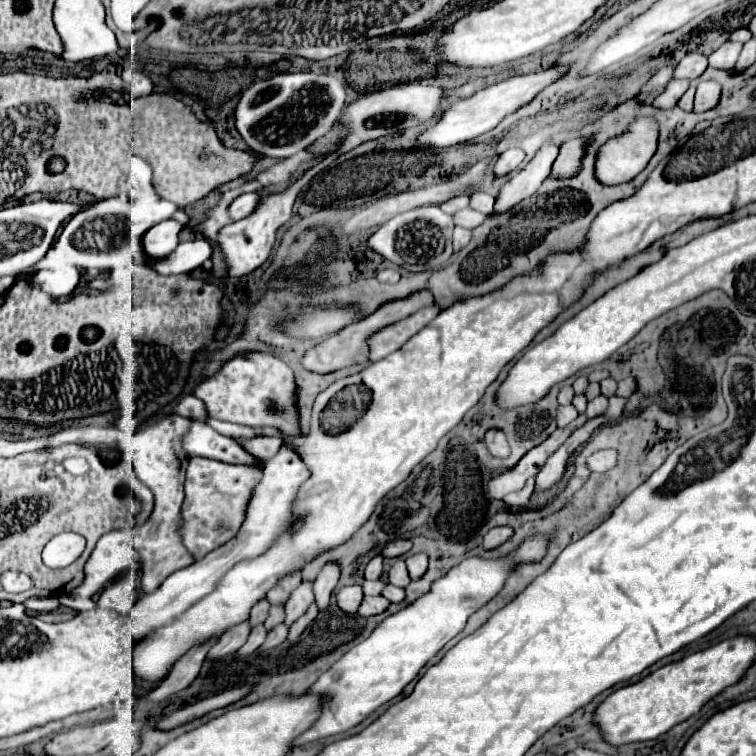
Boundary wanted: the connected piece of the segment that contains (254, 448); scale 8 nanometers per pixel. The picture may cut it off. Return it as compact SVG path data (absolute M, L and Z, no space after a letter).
M253 438L253 440L237 440L251 456L259 458L261 462L275 456L275 452L283 446L283 440L279 438Z

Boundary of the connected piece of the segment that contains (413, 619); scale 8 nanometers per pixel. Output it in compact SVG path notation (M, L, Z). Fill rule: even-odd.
M531 536L507 560L463 560L459 566L449 570L447 576L435 580L429 594L387 616L365 642L349 650L327 672L323 672L315 684L305 690L307 694L317 694L323 698L321 716L307 732L295 738L293 746L303 746L319 738L347 732L361 724L375 708L395 698L419 674L419 670L465 628L467 618L503 588L503 582L509 576L513 564L525 560L541 560L545 552L547 536Z

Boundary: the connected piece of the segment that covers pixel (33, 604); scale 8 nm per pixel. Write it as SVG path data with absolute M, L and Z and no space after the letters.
M29 598L25 600L25 608L33 610L33 612L53 612L55 608L59 608L59 600L57 598Z

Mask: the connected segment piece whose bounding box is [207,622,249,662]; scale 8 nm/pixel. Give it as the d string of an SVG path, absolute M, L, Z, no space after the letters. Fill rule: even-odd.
M243 622L235 628L231 628L229 632L225 632L221 636L221 640L211 648L211 652L207 652L207 662L213 662L213 660L223 660L225 656L231 656L235 654L247 640L249 636L249 624Z

